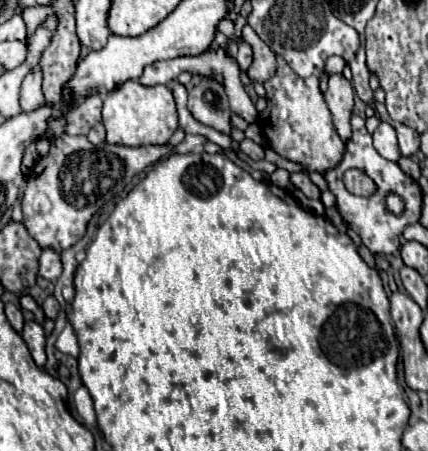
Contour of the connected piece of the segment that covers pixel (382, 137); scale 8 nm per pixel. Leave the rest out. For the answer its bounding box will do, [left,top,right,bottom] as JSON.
[373,122,401,162]

